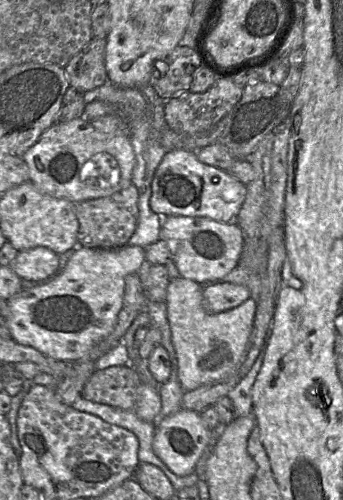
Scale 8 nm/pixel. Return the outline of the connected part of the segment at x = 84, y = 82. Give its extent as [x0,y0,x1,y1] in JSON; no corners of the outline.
[64,37,108,93]

